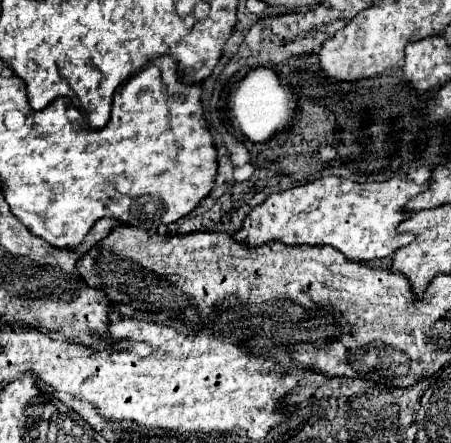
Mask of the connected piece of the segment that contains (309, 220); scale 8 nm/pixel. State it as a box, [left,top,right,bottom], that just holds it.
[242,175,426,263]

